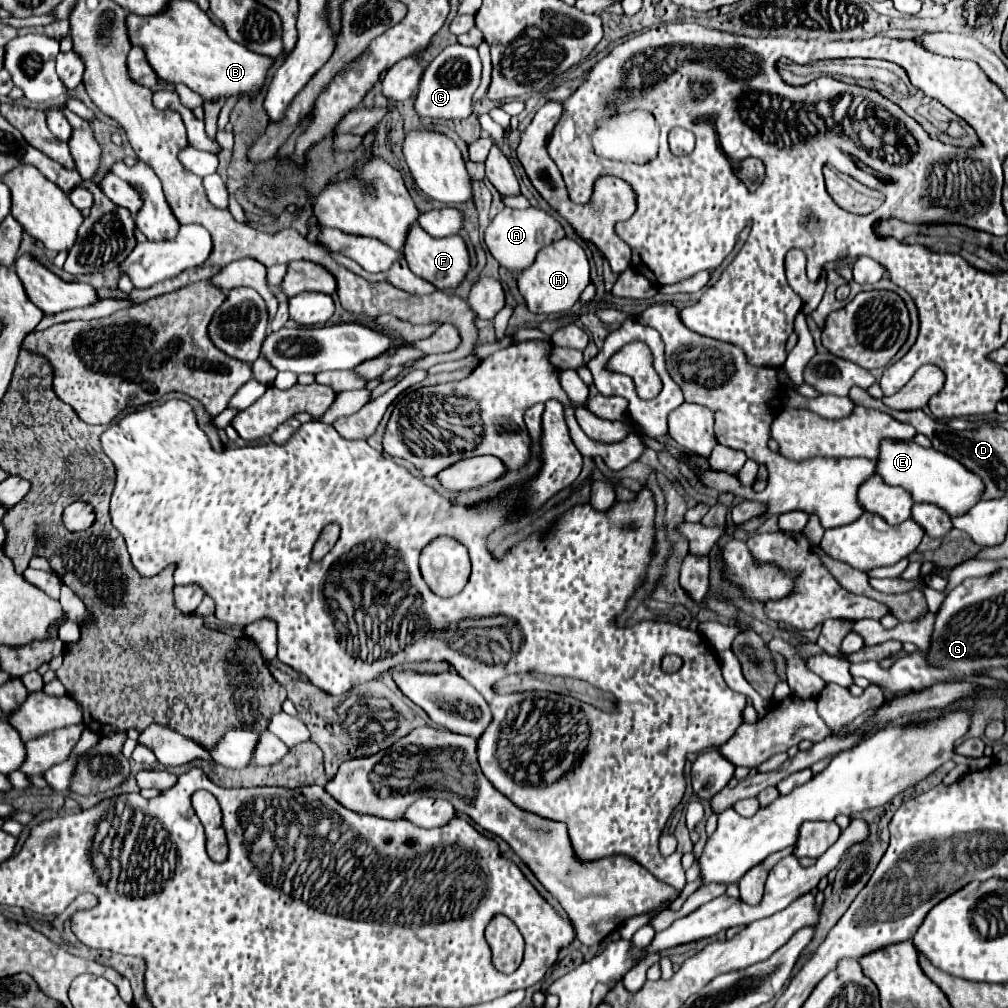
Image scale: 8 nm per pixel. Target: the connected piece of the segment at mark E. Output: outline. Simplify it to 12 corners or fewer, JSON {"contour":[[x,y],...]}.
{"contour":[[882,440],[876,474],[914,502],[966,514],[984,484],[954,458]]}

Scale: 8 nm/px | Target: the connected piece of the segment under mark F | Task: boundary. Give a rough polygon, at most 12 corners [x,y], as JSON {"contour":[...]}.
{"contour":[[418,224],[402,248],[408,268],[440,290],[470,268],[460,236],[432,238]]}

